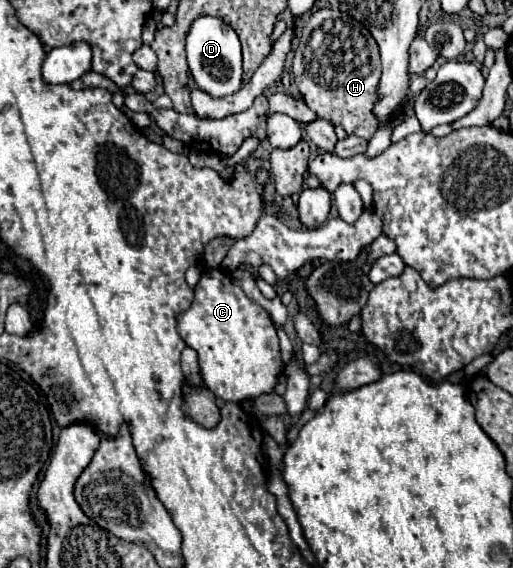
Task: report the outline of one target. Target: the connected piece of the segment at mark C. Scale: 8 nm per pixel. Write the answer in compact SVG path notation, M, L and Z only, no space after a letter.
M222 268L202 272L194 292L192 306L178 314L176 320L178 334L186 346L198 352L200 376L206 388L214 392L214 396L230 402L242 402L272 392L284 366L270 314L252 302Z

